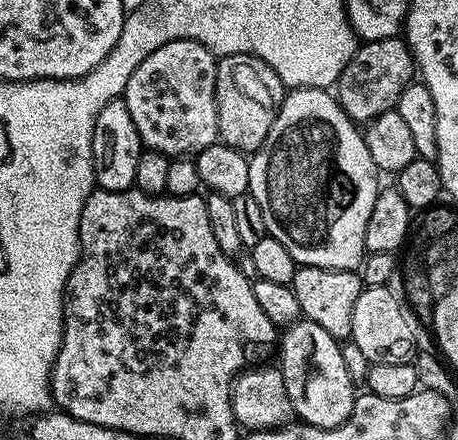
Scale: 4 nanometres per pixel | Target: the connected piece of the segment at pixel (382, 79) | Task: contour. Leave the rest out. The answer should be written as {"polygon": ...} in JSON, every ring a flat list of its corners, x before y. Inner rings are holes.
{"polygon":[[402,37,386,38,363,42,356,49,355,55,345,64,339,81,333,87,338,109,342,110,352,123,366,124,374,118,398,107,399,97,416,77,415,61]]}

